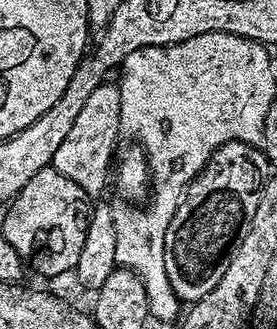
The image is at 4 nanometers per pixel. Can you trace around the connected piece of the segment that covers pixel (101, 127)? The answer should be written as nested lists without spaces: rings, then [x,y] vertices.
[[[106,81],[99,85],[99,89],[92,91],[91,97],[87,97],[79,117],[75,117],[71,130],[67,132],[67,138],[59,144],[51,166],[63,173],[63,177],[71,177],[71,181],[75,181],[85,195],[101,195],[108,183],[110,186],[115,156],[119,151],[117,138],[122,138],[122,135],[121,89],[116,82]]]

